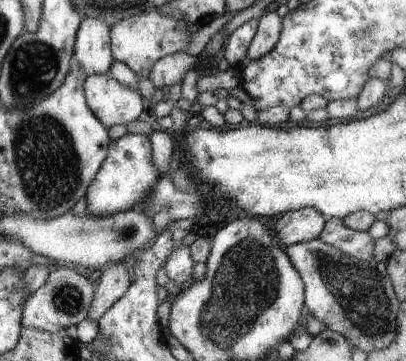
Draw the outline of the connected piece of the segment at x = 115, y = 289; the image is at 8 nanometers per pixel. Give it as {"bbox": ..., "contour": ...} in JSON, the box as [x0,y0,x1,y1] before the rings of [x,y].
{"bbox":[89,262,131,320],"contour":[[[121,262],[105,267],[101,272],[96,273],[98,281],[98,292],[95,293],[95,300],[91,305],[89,319],[99,320],[125,293],[130,287],[131,274]]]}

